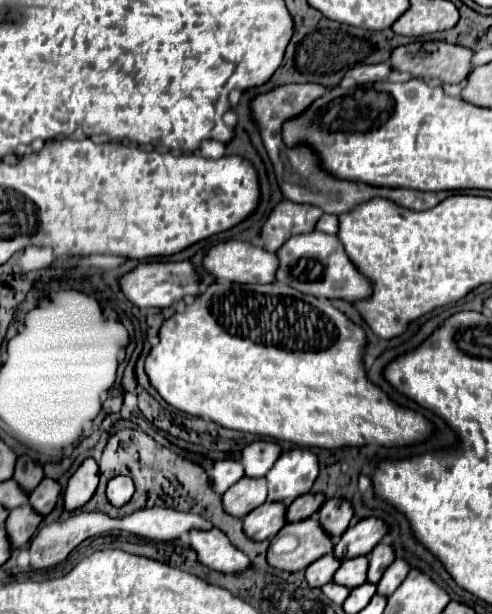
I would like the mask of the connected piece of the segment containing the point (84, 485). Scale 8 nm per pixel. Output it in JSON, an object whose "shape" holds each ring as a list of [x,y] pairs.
{"shape":[[[95,459],[83,461],[83,465],[71,475],[63,491],[63,507],[67,511],[81,509],[93,495],[99,485],[99,467]]]}

